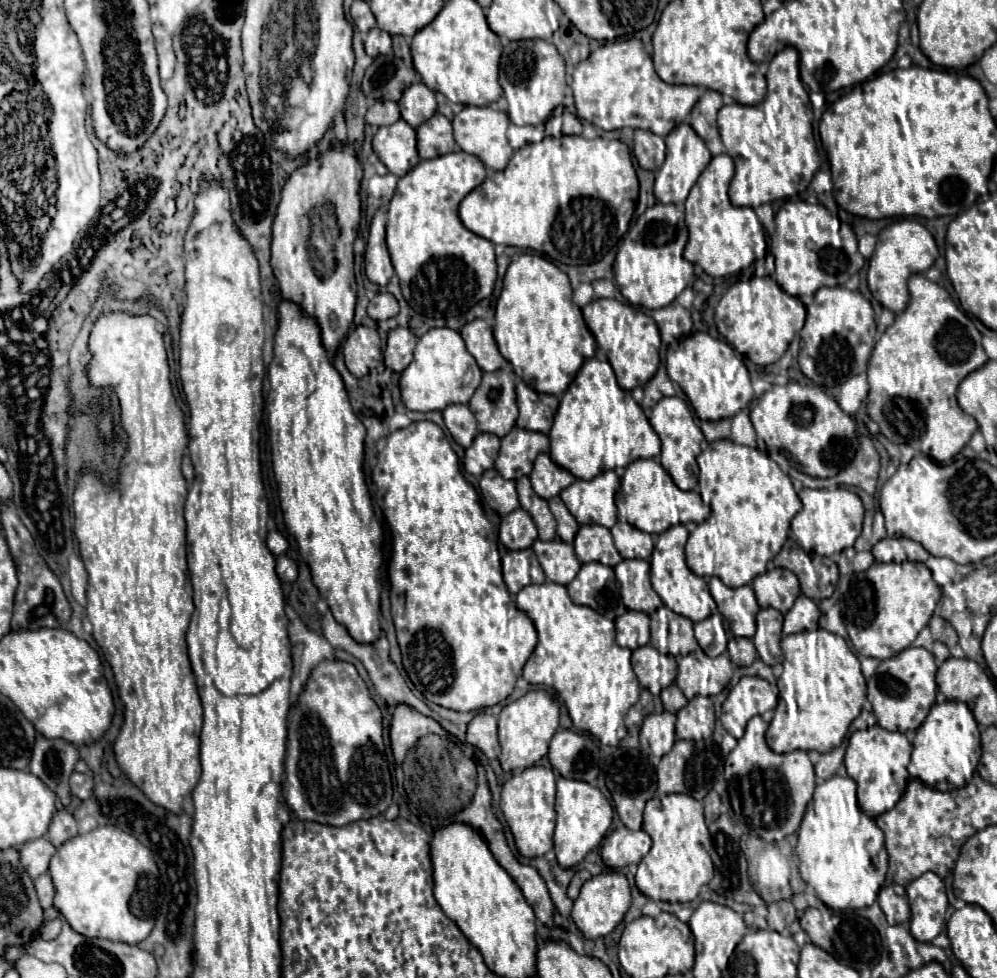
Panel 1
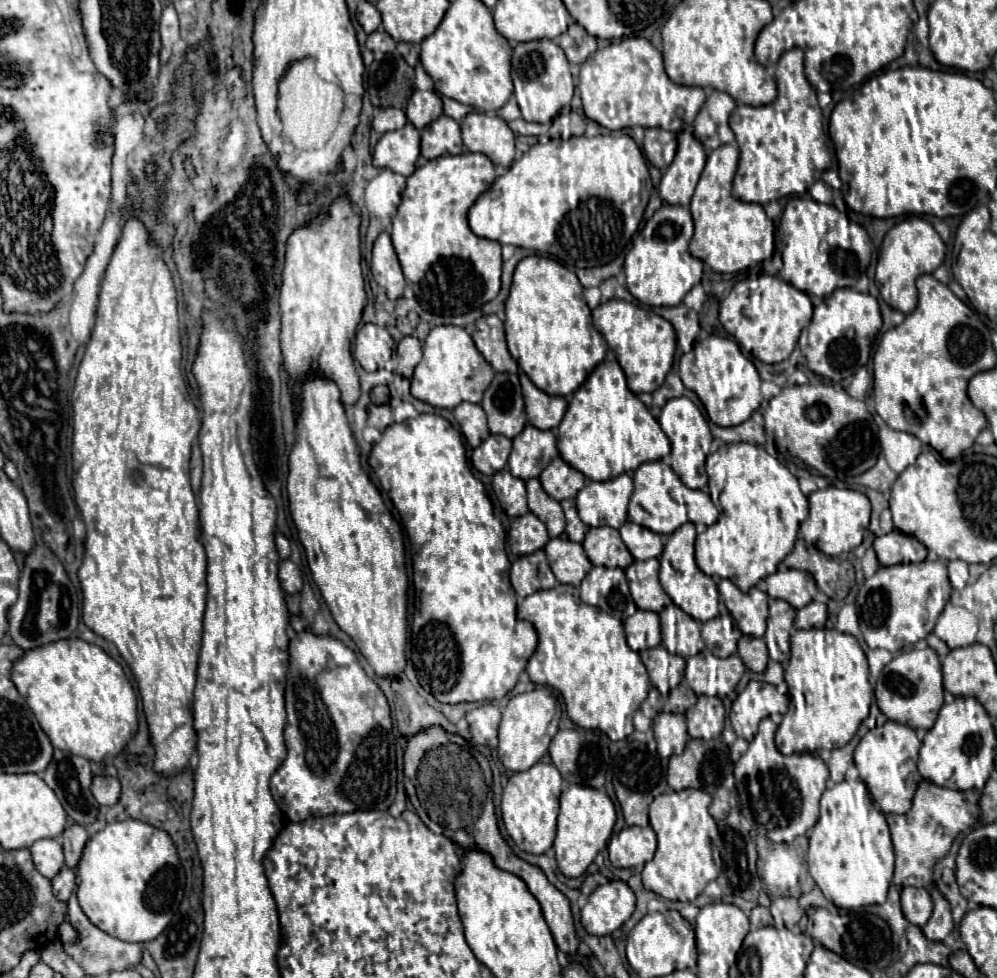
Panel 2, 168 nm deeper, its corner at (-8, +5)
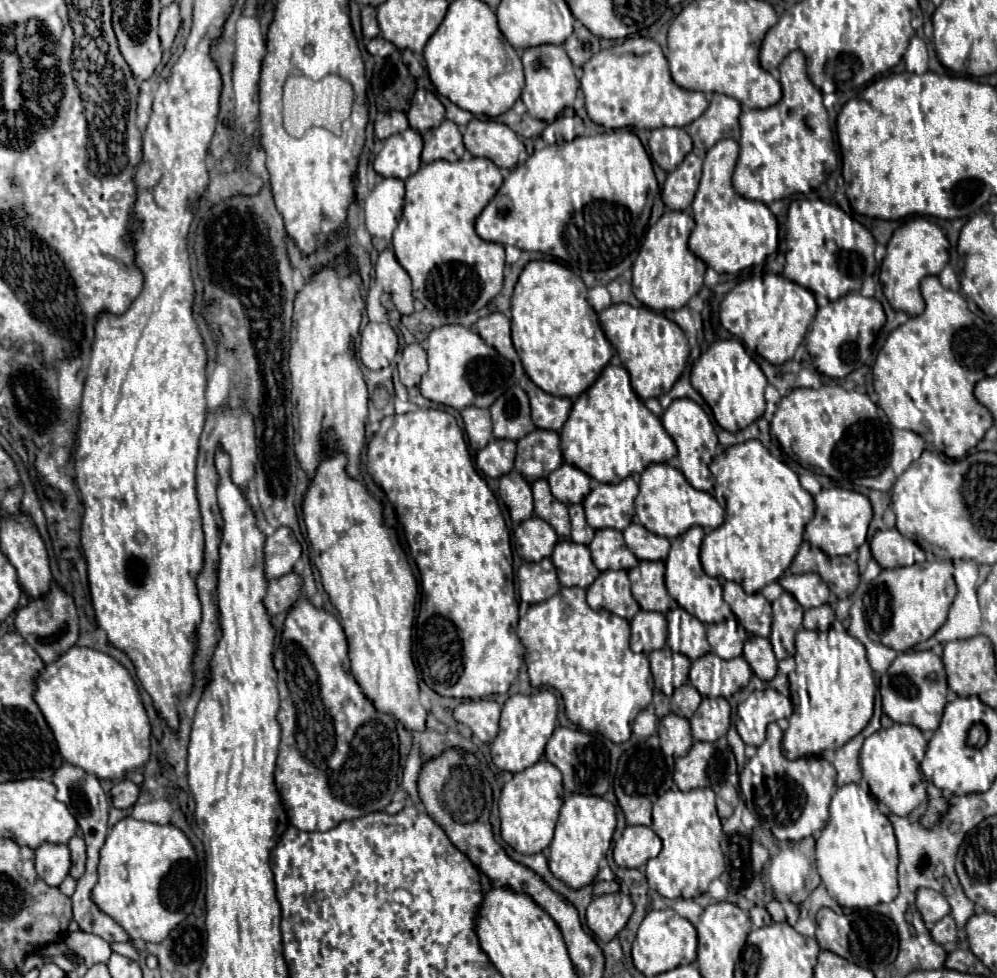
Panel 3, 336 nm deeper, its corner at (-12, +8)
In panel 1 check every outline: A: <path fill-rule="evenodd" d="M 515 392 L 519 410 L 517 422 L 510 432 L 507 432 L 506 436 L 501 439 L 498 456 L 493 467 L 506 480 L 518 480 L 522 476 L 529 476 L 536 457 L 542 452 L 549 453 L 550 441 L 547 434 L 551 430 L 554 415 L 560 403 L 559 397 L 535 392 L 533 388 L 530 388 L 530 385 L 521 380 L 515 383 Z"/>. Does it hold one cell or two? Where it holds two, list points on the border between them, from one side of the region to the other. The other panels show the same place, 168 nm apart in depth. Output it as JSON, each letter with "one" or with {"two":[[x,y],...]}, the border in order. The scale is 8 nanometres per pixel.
{"A":{"two":[[515,425],[526,429],[542,431],[546,435]]}}

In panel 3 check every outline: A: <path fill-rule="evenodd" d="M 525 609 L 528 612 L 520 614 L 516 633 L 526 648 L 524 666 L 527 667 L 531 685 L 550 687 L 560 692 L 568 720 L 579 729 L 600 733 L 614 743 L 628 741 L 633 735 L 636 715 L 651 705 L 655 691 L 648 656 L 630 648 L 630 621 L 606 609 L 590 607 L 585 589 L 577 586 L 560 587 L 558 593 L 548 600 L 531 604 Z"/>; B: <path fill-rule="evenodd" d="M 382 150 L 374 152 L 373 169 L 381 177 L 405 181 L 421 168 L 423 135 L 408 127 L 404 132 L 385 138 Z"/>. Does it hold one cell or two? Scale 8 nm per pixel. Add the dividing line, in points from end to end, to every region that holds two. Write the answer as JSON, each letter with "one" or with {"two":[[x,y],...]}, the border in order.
{"A":"one","B":"one"}

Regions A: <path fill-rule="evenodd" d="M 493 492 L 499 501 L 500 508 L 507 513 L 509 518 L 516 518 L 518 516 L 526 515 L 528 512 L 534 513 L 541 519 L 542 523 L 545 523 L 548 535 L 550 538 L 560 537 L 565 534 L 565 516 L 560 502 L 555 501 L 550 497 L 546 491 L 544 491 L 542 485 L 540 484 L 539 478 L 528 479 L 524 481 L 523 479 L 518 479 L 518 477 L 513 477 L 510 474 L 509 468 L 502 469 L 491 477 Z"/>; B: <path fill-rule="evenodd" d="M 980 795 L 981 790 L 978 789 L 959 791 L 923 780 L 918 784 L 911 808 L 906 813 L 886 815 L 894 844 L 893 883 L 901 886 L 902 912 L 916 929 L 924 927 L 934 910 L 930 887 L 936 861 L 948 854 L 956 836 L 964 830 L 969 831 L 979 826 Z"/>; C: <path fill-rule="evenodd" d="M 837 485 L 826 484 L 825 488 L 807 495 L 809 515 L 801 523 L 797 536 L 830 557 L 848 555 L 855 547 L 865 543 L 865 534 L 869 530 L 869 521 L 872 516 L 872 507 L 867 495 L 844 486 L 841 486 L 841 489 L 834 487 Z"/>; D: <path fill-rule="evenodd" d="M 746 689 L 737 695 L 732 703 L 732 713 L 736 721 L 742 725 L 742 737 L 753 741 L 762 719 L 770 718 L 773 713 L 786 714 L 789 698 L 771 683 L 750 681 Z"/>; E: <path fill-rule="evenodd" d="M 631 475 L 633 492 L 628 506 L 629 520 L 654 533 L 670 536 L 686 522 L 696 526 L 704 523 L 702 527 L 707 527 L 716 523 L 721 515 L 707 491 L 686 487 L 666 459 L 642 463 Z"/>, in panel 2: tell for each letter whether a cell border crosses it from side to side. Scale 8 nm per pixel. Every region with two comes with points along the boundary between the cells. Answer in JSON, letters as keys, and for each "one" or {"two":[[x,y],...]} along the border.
{"A":{"two":[[525,482],[526,502],[529,511]]},"B":{"two":[[901,888],[911,885],[924,886],[929,889]]},"C":"one","D":"one","E":"one"}

